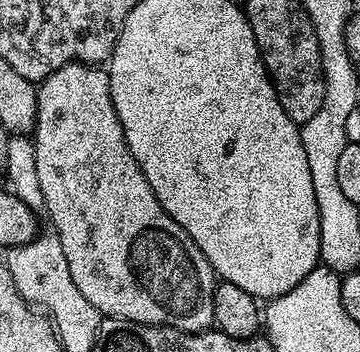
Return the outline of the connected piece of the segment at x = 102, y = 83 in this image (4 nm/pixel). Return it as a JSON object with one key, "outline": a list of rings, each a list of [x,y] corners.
{"outline":[[[67,64],[54,74],[50,74],[45,80],[41,80],[36,89],[38,98],[38,114],[36,115],[36,126],[34,129],[34,143],[36,146],[36,157],[38,158],[38,182],[42,185],[44,195],[43,211],[48,212],[52,219],[55,235],[62,242],[62,254],[66,254],[66,262],[70,266],[70,278],[74,278],[74,286],[90,301],[101,314],[101,317],[113,320],[129,320],[139,324],[164,324],[168,328],[177,328],[183,332],[207,332],[213,327],[216,315],[214,314],[214,294],[218,277],[206,254],[174,222],[172,216],[166,214],[166,210],[158,202],[154,190],[150,190],[150,182],[146,182],[146,174],[138,166],[134,154],[130,154],[130,146],[124,137],[122,122],[118,122],[118,114],[114,110],[114,102],[110,98],[110,78],[103,67],[94,64]]]}

